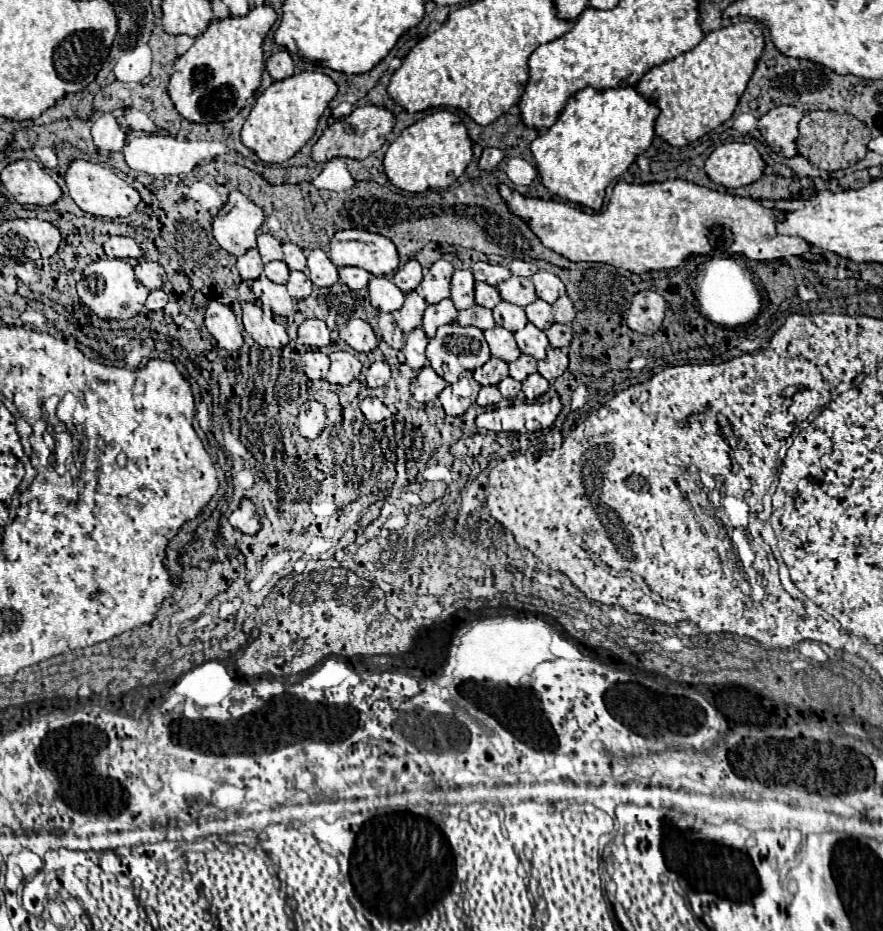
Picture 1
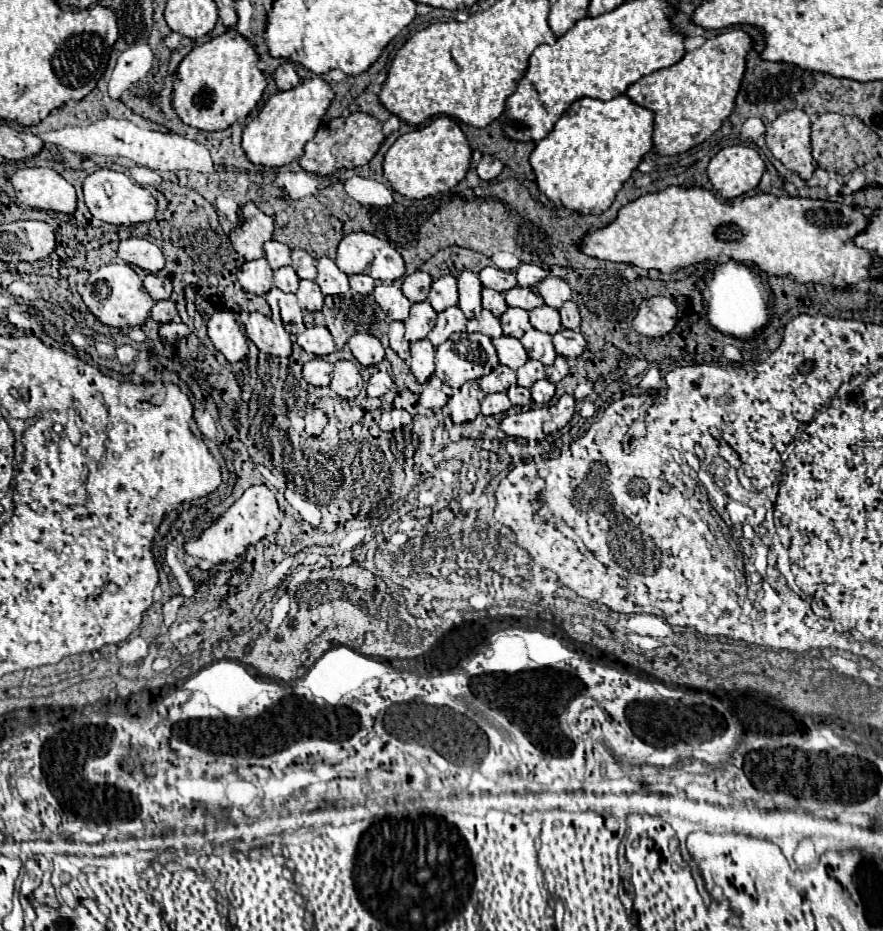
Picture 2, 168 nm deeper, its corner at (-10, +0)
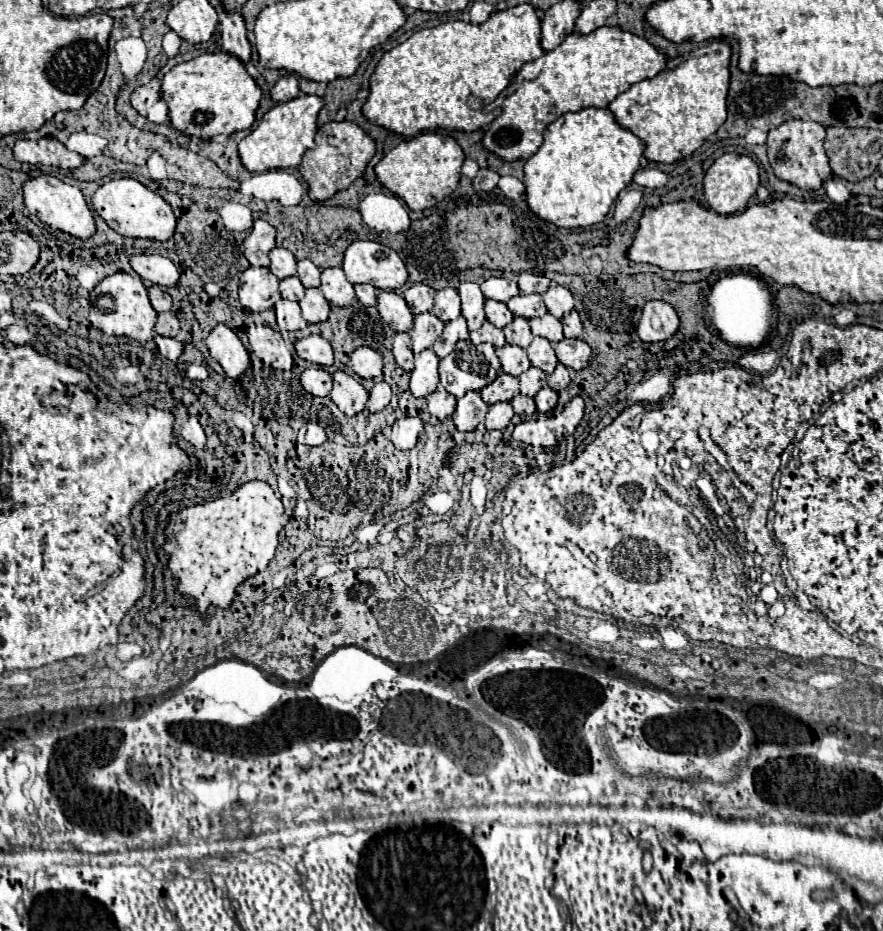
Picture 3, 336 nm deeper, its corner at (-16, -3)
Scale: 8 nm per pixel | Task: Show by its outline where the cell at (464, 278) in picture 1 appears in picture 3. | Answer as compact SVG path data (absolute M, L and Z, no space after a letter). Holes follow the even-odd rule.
M462 282L458 286L462 298L462 316L468 320L470 330L478 330L486 322L484 314L484 294L476 282Z

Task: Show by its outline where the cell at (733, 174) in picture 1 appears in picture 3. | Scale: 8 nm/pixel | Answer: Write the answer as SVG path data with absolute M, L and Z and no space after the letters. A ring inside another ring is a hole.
M728 152L722 154L706 172L704 176L704 196L710 204L712 210L716 210L718 214L736 214L736 212L744 212L748 200L756 194L756 188L760 184L760 170L758 164L744 154L736 154L736 152Z

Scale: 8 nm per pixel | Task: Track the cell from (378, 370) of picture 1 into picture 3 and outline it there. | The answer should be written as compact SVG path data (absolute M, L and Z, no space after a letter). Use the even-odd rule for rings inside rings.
M384 380L374 384L374 388L370 390L370 400L366 404L366 408L370 412L380 412L384 406L390 404L390 398L392 398L392 390L390 390L390 384L386 384Z

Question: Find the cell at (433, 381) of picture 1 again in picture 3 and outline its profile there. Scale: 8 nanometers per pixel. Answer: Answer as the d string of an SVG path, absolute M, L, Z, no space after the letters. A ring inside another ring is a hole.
M438 386L432 394L428 394L426 400L428 400L430 414L436 416L438 420L448 418L456 410L456 398L452 394L448 394L448 390L444 390L442 386Z

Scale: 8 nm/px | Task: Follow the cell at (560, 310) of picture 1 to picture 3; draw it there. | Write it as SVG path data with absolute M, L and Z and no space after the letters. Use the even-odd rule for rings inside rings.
M572 310L572 312L562 320L562 324L564 324L564 336L566 336L566 338L580 338L580 336L582 336L582 322L580 322L576 310Z

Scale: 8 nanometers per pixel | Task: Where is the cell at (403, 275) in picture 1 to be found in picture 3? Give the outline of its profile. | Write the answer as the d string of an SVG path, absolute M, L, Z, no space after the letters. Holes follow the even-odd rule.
M416 282L414 286L406 288L404 292L404 298L410 306L410 310L414 314L420 314L420 312L430 312L432 310L432 304L434 304L434 288L422 284L422 282Z

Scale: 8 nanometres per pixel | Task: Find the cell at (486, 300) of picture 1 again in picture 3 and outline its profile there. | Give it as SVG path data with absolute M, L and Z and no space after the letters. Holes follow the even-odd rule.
M486 300L486 318L488 318L488 322L492 322L494 326L504 328L508 322L512 322L514 314L508 310L508 306L506 306L504 302Z

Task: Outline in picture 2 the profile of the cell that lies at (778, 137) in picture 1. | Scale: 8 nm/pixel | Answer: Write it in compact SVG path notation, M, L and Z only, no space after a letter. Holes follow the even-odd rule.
M802 109L782 113L766 127L766 145L788 171L808 181L818 167L810 145L810 117Z

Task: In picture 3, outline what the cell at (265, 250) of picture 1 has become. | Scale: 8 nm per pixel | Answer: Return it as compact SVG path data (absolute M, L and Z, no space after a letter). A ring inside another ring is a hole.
M274 248L270 252L270 270L280 278L288 278L296 274L296 258L286 248Z

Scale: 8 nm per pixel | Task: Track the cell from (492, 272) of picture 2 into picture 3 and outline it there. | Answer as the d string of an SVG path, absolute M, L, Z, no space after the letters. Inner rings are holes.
M492 276L482 282L482 292L486 298L498 300L498 302L508 302L510 298L520 294L520 288L514 280L508 280L504 276Z

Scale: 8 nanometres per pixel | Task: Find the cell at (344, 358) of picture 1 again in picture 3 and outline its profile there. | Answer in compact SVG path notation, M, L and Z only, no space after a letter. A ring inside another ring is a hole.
M338 370L334 372L334 388L330 392L330 398L344 414L354 416L366 408L368 392L364 390L358 378L350 376L344 370Z

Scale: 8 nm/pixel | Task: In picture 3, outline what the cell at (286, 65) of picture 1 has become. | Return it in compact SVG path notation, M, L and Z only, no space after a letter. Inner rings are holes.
M286 74L282 76L274 88L272 88L272 100L274 102L286 102L286 100L292 100L300 94L300 88L298 88L298 78L294 74Z

